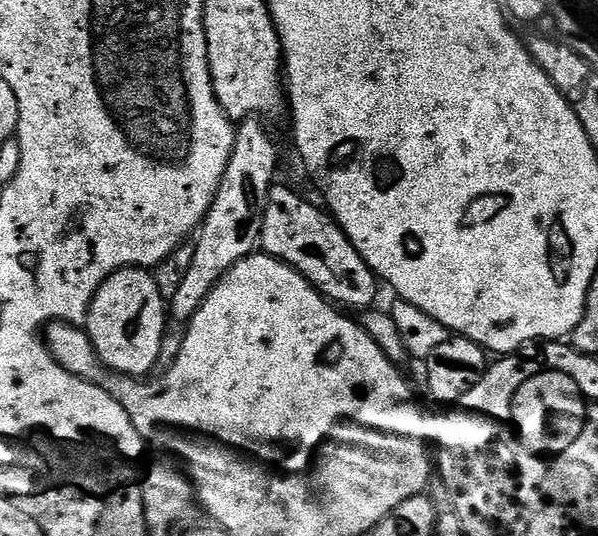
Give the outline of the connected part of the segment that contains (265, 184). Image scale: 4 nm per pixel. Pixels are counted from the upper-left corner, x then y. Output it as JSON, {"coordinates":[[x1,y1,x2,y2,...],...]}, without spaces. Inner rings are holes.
{"coordinates":[[251,118,241,121,237,129,228,170,192,244,192,266,188,266,188,274,184,274,180,290,176,290,174,297,168,301,168,312,173,319,175,316,181,322,188,322,193,318,220,278,224,278,224,274,228,274,236,262,259,247,266,197,276,183,274,171,278,168,278,152,270,141,269,130,262,124,265,123,261,119]]}

